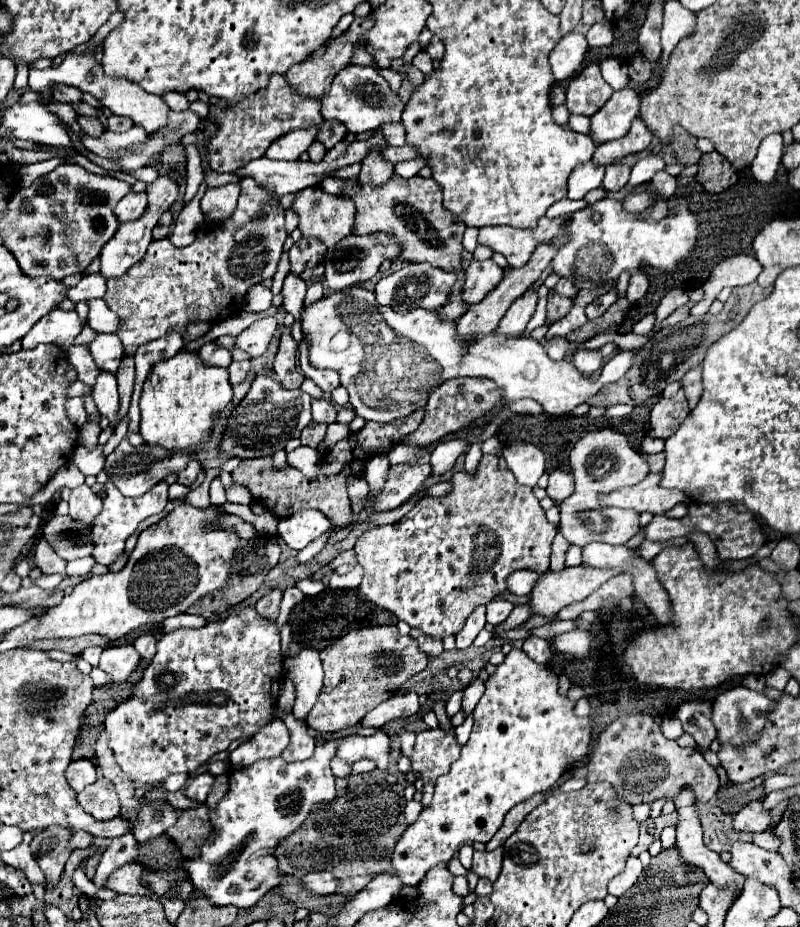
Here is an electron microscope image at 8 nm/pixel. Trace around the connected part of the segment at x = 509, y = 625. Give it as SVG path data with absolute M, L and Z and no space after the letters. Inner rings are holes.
M525 604L525 606L515 606L513 612L511 612L511 616L495 630L495 634L501 634L501 632L505 632L505 630L513 630L513 628L521 626L529 616L531 616L531 608L529 608L527 604Z

